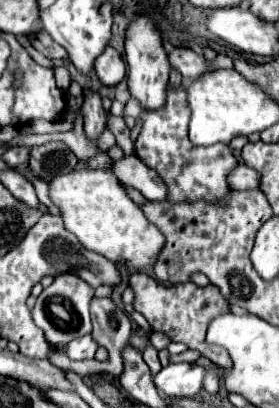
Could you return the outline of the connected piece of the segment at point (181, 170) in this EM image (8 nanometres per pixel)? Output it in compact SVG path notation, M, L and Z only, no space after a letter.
M186 85L168 87L164 109L156 109L156 113L140 113L140 125L142 131L136 139L136 157L144 161L150 169L154 169L166 189L170 203L182 203L182 201L206 201L218 207L226 205L226 197L230 195L228 175L232 173L232 167L238 165L238 159L234 157L232 149L228 145L212 145L212 147L196 147L188 139L188 121L190 121L190 109L186 101Z

